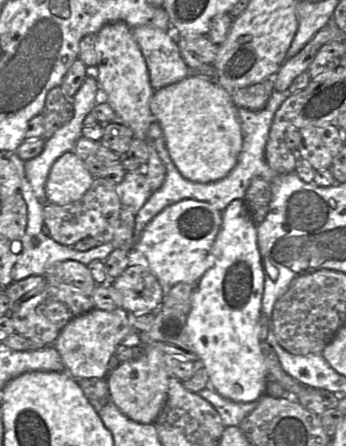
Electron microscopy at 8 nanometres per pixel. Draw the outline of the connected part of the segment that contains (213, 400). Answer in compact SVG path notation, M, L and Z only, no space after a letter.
M211 387L199 391L197 394L207 400L215 408L225 427L239 427L241 421L258 405L258 401L249 403L234 402L221 396Z

